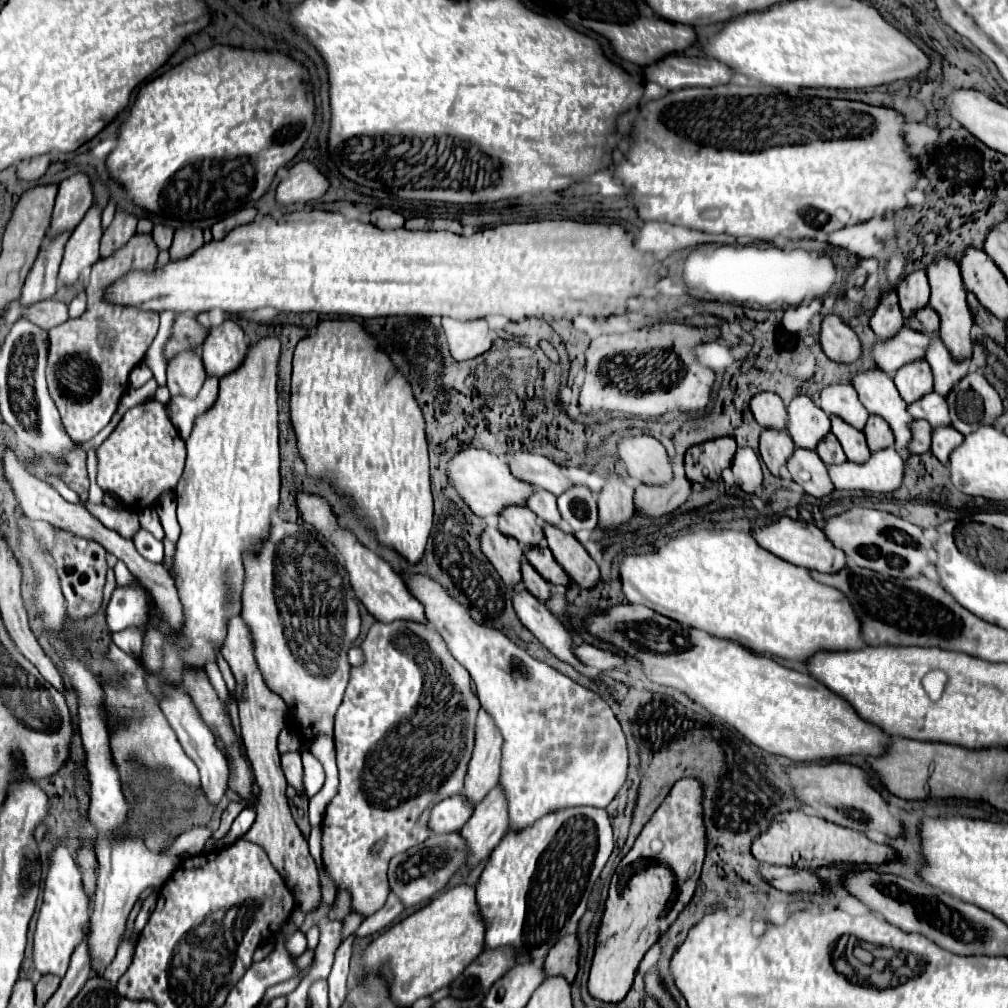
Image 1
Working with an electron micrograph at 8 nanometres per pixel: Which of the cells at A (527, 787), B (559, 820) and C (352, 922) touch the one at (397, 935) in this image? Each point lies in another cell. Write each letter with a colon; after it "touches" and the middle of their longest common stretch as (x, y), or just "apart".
A: apart
B: touches (481, 915)
C: apart

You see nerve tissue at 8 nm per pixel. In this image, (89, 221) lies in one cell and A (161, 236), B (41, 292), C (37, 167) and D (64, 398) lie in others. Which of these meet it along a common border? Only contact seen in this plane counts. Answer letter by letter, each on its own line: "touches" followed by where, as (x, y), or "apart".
A: apart
B: touches (63, 253)
C: apart
D: touches (93, 263)

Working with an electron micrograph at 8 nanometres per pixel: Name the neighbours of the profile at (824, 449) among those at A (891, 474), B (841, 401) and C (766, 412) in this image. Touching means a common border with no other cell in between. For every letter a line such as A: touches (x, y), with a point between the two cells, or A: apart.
A: touches (837, 464)
B: apart
C: apart

